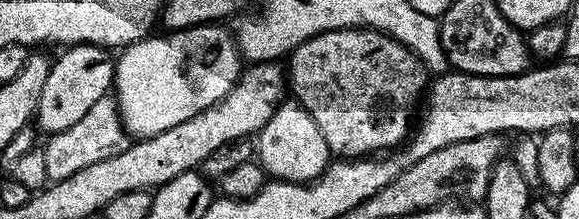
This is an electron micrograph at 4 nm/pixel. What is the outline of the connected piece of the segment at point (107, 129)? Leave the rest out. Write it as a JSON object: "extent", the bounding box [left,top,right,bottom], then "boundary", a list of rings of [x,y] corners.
{"extent":[42,96,129,180],"boundary":[[[108,96],[97,100],[73,128],[65,128],[65,132],[57,132],[46,139],[42,147],[45,152],[45,168],[51,180],[68,178],[73,172],[81,172],[81,168],[89,168],[89,164],[97,164],[101,160],[109,160],[109,156],[117,156],[117,152],[125,152],[129,145],[129,135],[119,119],[119,105],[114,97]]]}

